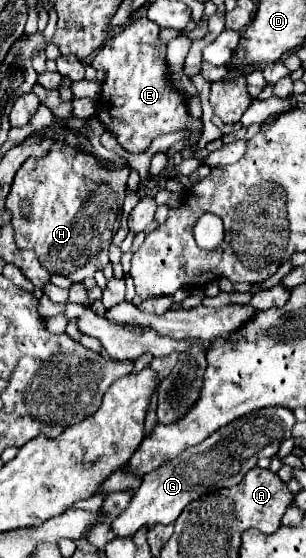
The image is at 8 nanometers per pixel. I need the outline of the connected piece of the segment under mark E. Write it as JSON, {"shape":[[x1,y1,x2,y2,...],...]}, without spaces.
{"shape":[[134,18,120,34,110,36,104,46,94,54,92,66,96,70,102,70,104,82,102,92,96,100,96,118,104,124,108,132,112,132,118,140,118,144,128,152,144,152,150,142,166,132,174,130,186,130,188,128,188,106,186,96,174,86,174,82,168,78,170,66,166,62,166,44,160,40,160,26,154,22,148,22,148,18]]}

